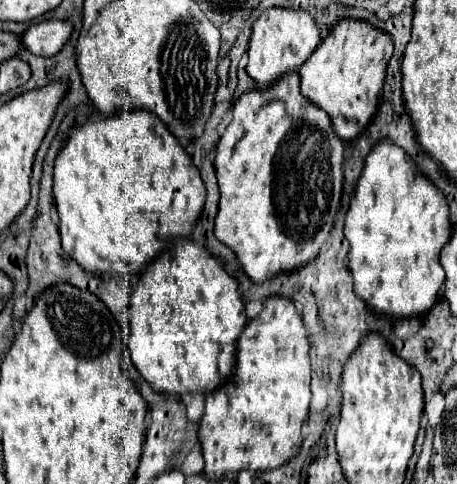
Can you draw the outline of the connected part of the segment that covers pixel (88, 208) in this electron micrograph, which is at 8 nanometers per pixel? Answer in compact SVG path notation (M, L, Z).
M145 110L75 128L55 160L53 192L63 250L89 274L119 274L123 278L141 274L161 250L169 248L167 242L189 238L205 204L205 184L191 156L165 124Z

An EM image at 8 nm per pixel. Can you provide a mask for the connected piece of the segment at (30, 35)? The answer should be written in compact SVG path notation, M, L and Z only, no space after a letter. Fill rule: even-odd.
M45 20L31 24L31 28L23 34L23 44L37 56L55 56L69 40L71 32L73 24L69 20Z

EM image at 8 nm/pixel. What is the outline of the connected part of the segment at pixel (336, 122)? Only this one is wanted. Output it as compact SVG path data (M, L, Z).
M341 20L299 68L303 96L329 114L333 130L341 140L355 140L377 112L391 54L393 40L389 34L365 22Z

